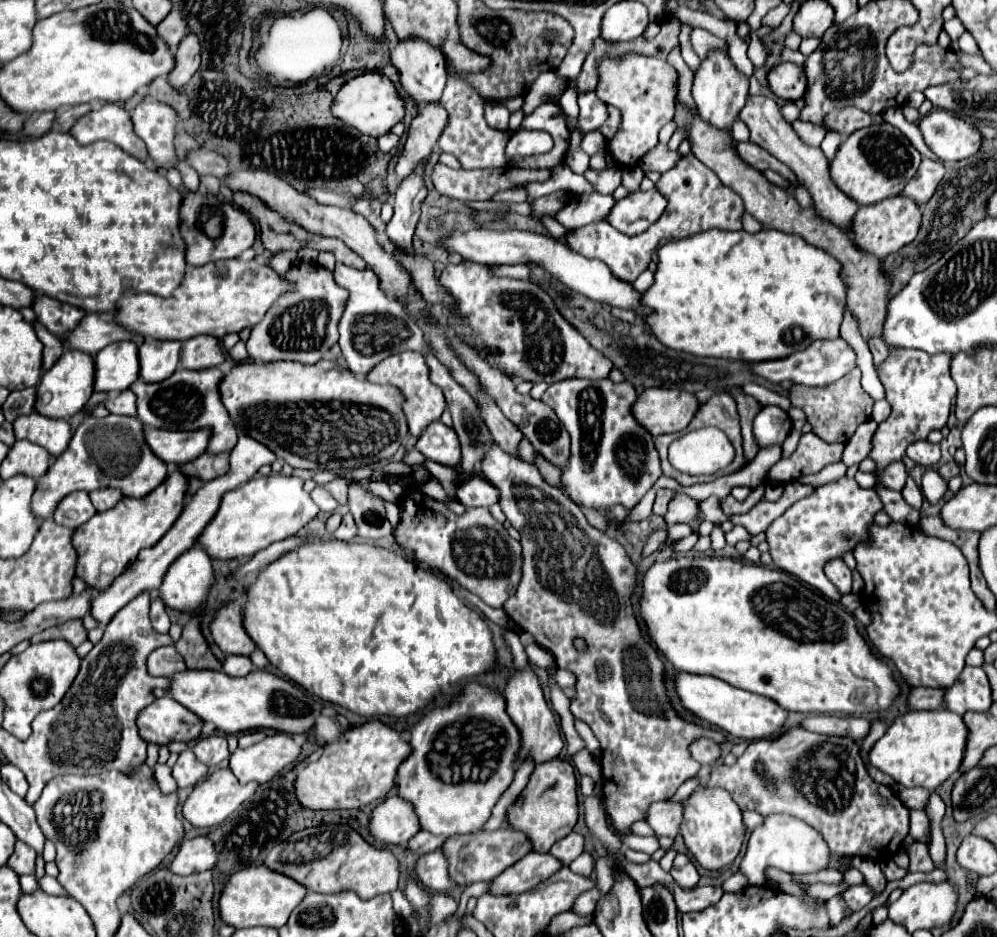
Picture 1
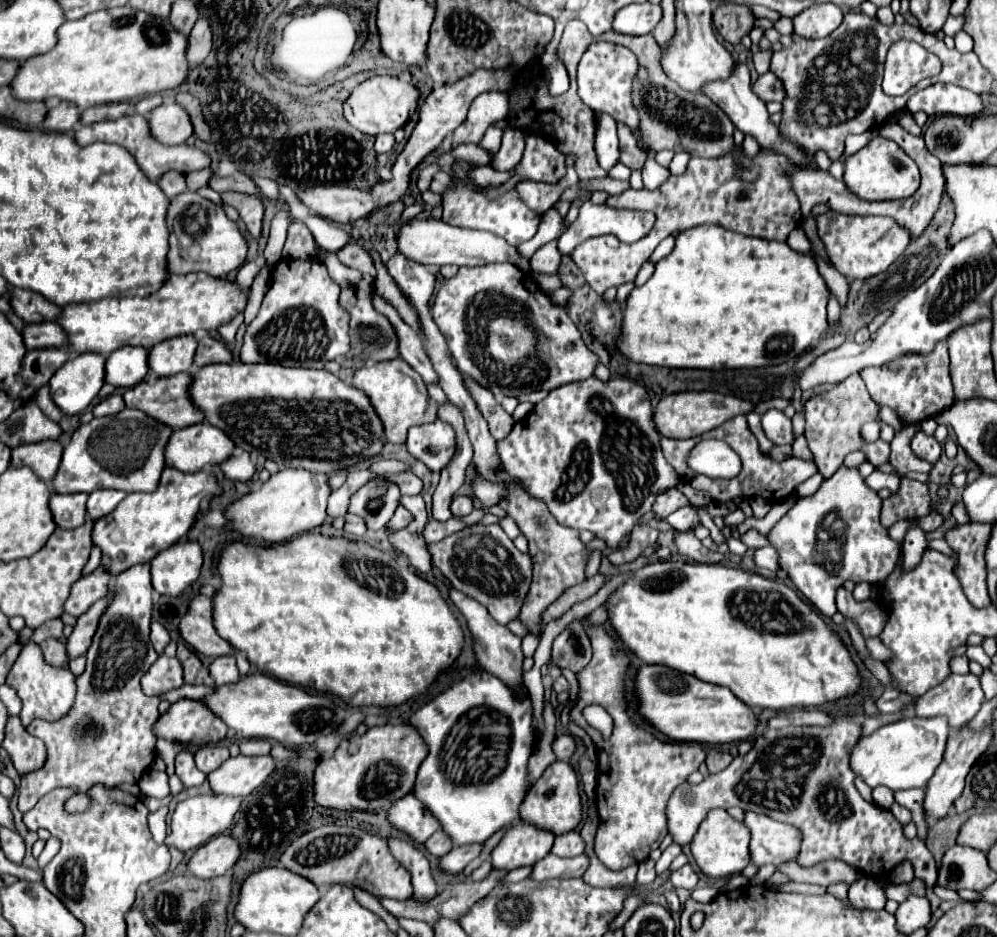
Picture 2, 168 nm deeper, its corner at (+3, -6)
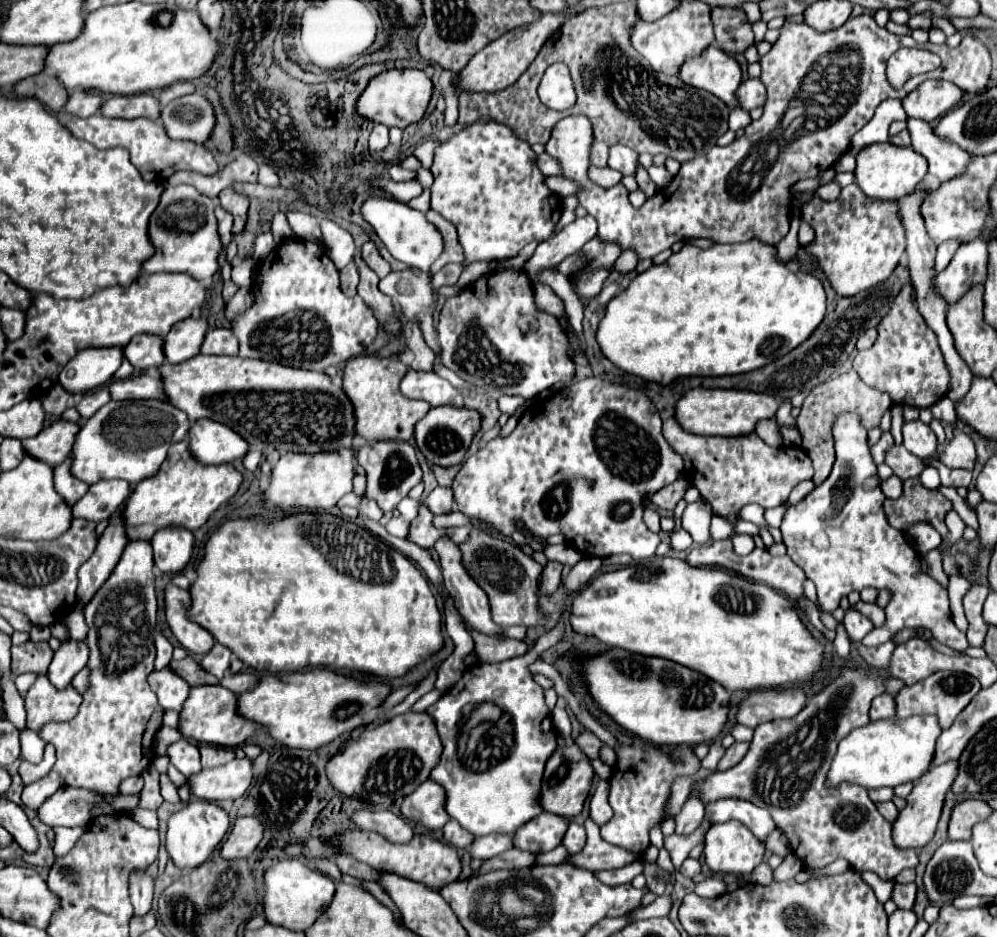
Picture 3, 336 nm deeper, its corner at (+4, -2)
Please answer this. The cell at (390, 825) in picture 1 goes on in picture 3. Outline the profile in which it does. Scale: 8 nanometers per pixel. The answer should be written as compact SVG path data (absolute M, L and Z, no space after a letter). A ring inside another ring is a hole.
M424 781L424 785L420 785L414 793L410 793L402 807L400 807L402 815L422 823L426 829L442 829L444 823L450 819L444 813L444 789L440 789L440 785L436 785L434 781Z

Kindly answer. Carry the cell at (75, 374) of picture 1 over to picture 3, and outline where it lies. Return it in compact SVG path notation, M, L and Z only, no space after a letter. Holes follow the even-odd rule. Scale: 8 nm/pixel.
M82 349L58 375L58 383L68 393L86 393L110 381L122 365L122 349Z

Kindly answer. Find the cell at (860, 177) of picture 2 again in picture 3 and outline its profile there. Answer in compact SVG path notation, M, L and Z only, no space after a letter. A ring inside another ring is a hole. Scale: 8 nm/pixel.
M884 141L884 143L866 145L856 155L854 175L856 175L856 185L864 191L866 197L888 201L888 199L900 199L900 197L906 197L908 193L912 193L916 183L920 183L924 179L926 171L928 171L928 163L914 149L898 147L890 141Z

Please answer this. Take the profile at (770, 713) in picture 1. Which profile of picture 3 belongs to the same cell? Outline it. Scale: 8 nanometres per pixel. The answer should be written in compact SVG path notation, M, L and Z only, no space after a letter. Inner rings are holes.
M610 649L584 661L584 681L594 701L622 729L654 745L698 745L716 739L730 713L730 693L712 679L660 657Z

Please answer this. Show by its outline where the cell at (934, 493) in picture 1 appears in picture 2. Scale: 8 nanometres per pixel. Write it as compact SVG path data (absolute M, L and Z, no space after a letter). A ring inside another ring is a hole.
M911 527L911 531L907 533L907 537L903 541L903 563L905 563L905 569L913 569L913 565L917 561L921 561L921 553L925 553L925 549L927 549L925 533L919 527Z

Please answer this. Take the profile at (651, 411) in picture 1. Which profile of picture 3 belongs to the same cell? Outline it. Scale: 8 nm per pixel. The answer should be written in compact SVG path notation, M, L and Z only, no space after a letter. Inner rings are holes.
M696 387L690 389L680 397L676 403L674 419L680 423L680 427L694 435L740 435L754 431L756 421L760 419L772 419L778 405L782 403L780 397L764 395L764 393L752 393L752 391L738 391L738 389L706 389Z

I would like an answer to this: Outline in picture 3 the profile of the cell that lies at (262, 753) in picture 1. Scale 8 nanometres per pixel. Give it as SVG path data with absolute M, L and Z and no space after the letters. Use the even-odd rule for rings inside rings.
M232 759L226 765L214 769L202 769L196 777L190 777L192 795L208 801L238 799L252 783L252 759Z

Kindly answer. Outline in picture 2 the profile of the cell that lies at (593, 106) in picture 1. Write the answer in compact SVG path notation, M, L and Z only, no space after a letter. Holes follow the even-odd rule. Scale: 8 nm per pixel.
M607 113L597 117L597 135L595 135L595 151L599 157L599 165L609 171L619 163L619 139L617 139L617 123Z

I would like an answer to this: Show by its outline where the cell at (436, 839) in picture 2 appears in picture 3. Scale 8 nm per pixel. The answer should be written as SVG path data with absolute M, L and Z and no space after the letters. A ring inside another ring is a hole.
M452 819L444 825L442 833L444 833L444 841L450 843L452 847L456 847L456 849L466 849L466 847L470 845L470 841L474 839L468 831L464 831L464 829L462 829L456 821L452 821Z

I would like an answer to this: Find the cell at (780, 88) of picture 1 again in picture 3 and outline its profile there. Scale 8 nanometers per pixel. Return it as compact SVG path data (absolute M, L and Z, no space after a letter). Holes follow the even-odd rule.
M746 79L740 85L740 105L750 111L754 107L762 107L766 103L766 87L760 79Z

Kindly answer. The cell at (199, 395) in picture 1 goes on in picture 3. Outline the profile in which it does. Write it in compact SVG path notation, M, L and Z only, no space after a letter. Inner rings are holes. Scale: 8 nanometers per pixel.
M134 375L124 381L112 381L108 385L108 391L112 399L158 399L168 401L168 395L164 393L164 379L160 375Z

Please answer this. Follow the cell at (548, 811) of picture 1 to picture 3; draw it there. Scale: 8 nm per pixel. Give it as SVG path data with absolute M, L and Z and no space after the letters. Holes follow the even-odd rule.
M566 745L562 749L556 749L552 753L552 757L548 759L544 777L542 777L542 789L540 789L542 809L548 813L554 813L554 815L560 815L564 819L576 817L582 811L584 799L590 793L592 777L594 777L594 769L588 763L588 757L584 753L580 753L580 749L576 749L576 745Z

